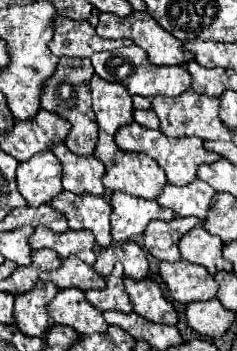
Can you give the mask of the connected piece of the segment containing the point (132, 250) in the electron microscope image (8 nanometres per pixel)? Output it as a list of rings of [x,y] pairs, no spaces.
[[[128,241],[122,247],[122,265],[124,265],[124,275],[132,279],[144,279],[148,275],[148,259],[142,247],[136,243]]]

